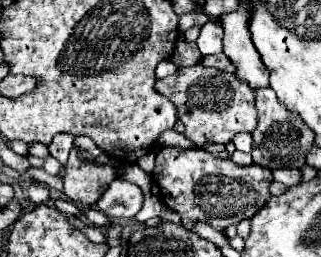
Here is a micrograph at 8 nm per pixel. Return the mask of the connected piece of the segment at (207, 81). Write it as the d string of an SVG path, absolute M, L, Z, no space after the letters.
M190 66L178 70L168 78L156 80L156 90L176 104L178 120L186 126L184 136L198 148L204 148L212 142L228 144L236 134L252 132L256 126L256 106L252 100L252 90L246 86L246 82L238 82L234 74L206 66Z

